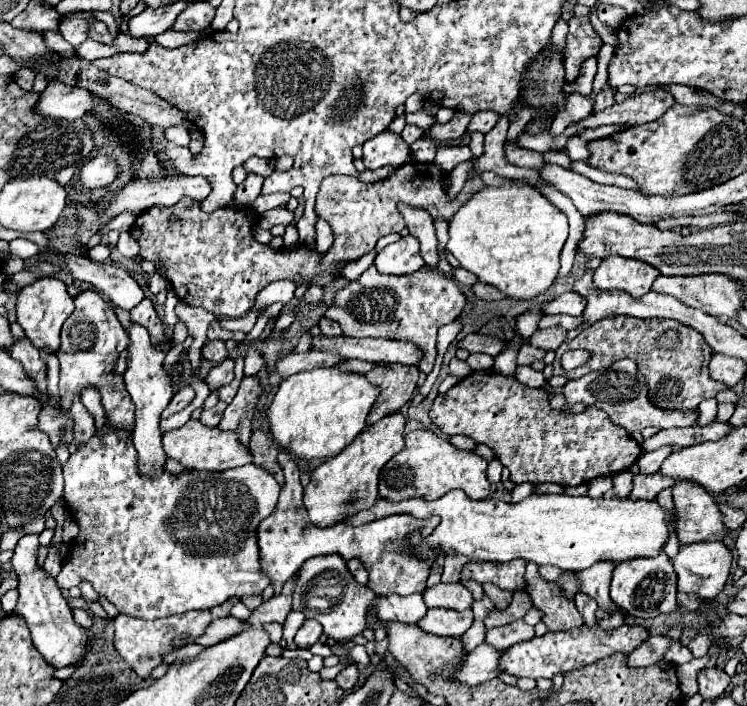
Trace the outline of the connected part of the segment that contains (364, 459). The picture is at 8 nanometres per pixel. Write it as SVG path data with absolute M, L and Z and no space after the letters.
M402 411L388 413L388 417L382 417L378 423L366 427L366 431L362 431L348 449L344 449L344 453L324 461L316 471L312 471L310 483L304 487L304 507L310 513L310 521L320 527L336 525L348 515L350 501L358 501L356 509L370 507L378 499L380 469L404 449L404 429L406 415Z

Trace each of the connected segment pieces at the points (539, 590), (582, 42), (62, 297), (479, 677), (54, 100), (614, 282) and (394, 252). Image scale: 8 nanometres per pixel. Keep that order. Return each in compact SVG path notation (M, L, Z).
M536 563L526 565L526 591L538 611L542 611L542 621L548 631L568 631L582 627L582 615L578 613L574 599L568 599L560 585L546 581L538 573Z
M572 17L568 21L568 35L564 49L564 67L566 67L568 83L576 81L582 61L598 55L600 47L602 47L602 39L590 25L588 17Z
M38 277L34 283L20 289L16 299L16 321L24 329L26 337L34 343L34 347L46 347L48 351L58 351L60 345L60 329L62 323L72 315L74 297L70 297L64 281L56 277Z
M482 643L472 653L468 653L468 657L454 669L452 679L466 683L470 687L476 687L476 685L482 685L488 679L494 679L502 673L500 667L498 667L500 655L502 653L498 653L490 645Z
M50 81L42 91L40 99L32 107L32 113L42 113L46 117L74 121L88 113L96 101L92 95L80 87L68 87L60 81Z
M608 257L594 271L594 285L604 291L626 291L632 297L642 297L650 291L658 275L660 271L644 261Z
M408 235L376 253L374 265L384 275L408 275L424 267L416 237Z

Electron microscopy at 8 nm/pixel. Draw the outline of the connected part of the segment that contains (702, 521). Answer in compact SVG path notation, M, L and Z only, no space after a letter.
M676 481L672 495L676 505L676 533L680 545L722 541L730 533L714 497L700 485L692 481Z

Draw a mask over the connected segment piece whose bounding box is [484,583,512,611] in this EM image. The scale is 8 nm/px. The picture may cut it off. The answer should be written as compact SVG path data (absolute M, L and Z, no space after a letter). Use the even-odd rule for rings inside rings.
M486 583L484 585L484 591L486 591L486 595L492 599L492 603L494 603L494 607L498 609L498 611L504 611L508 605L510 605L510 591L502 591L502 589L498 589L496 585L490 585L490 583Z

